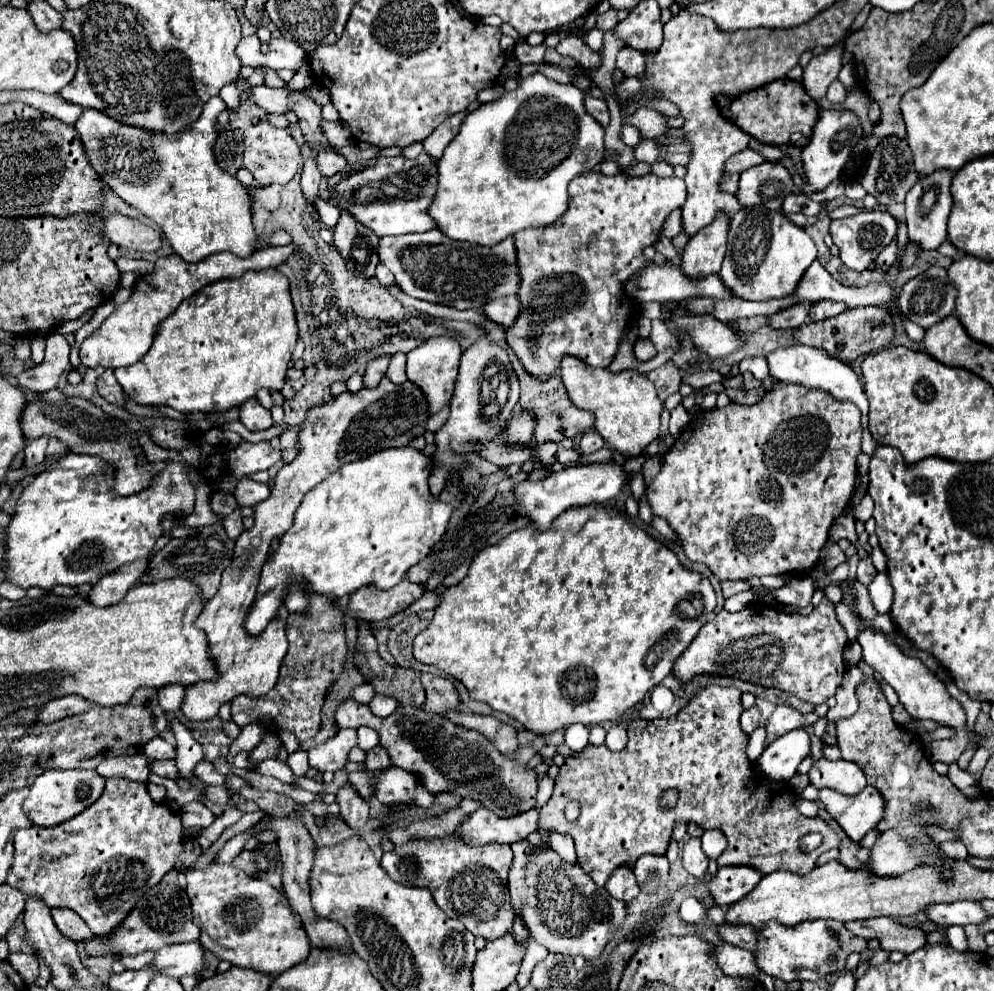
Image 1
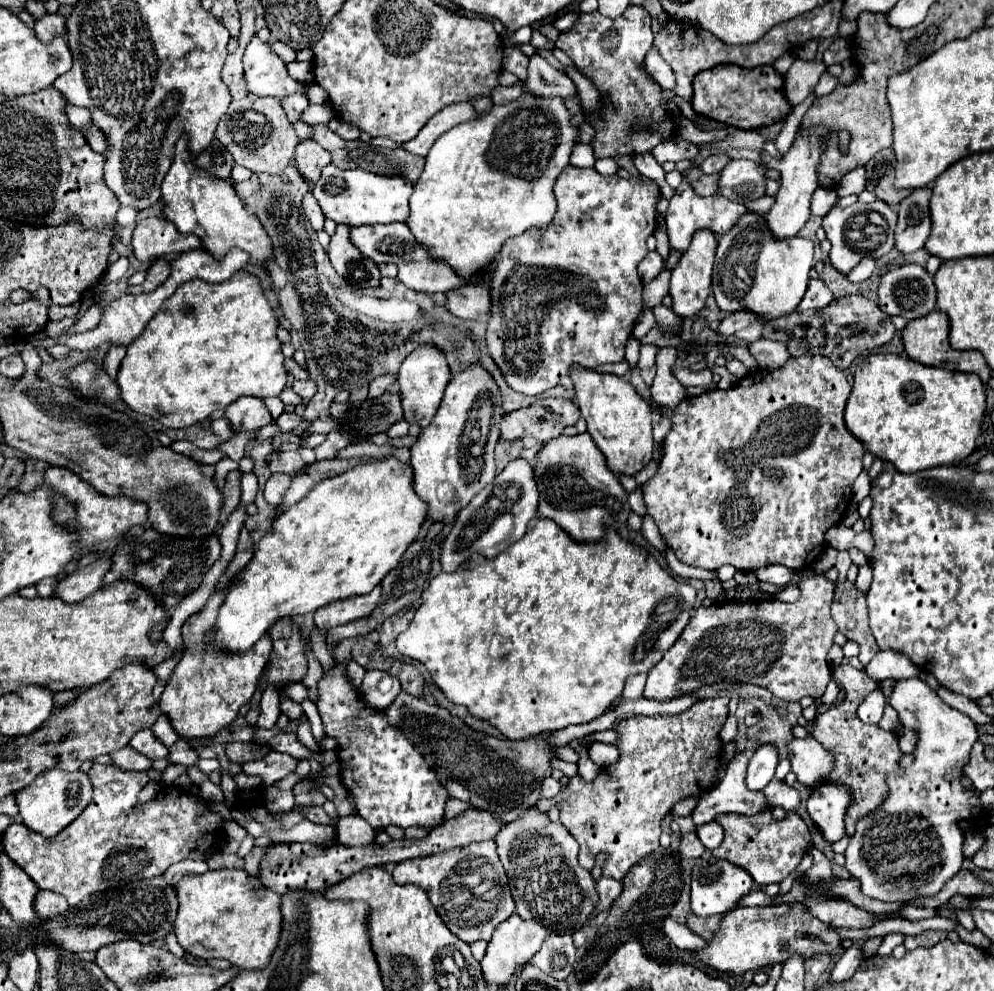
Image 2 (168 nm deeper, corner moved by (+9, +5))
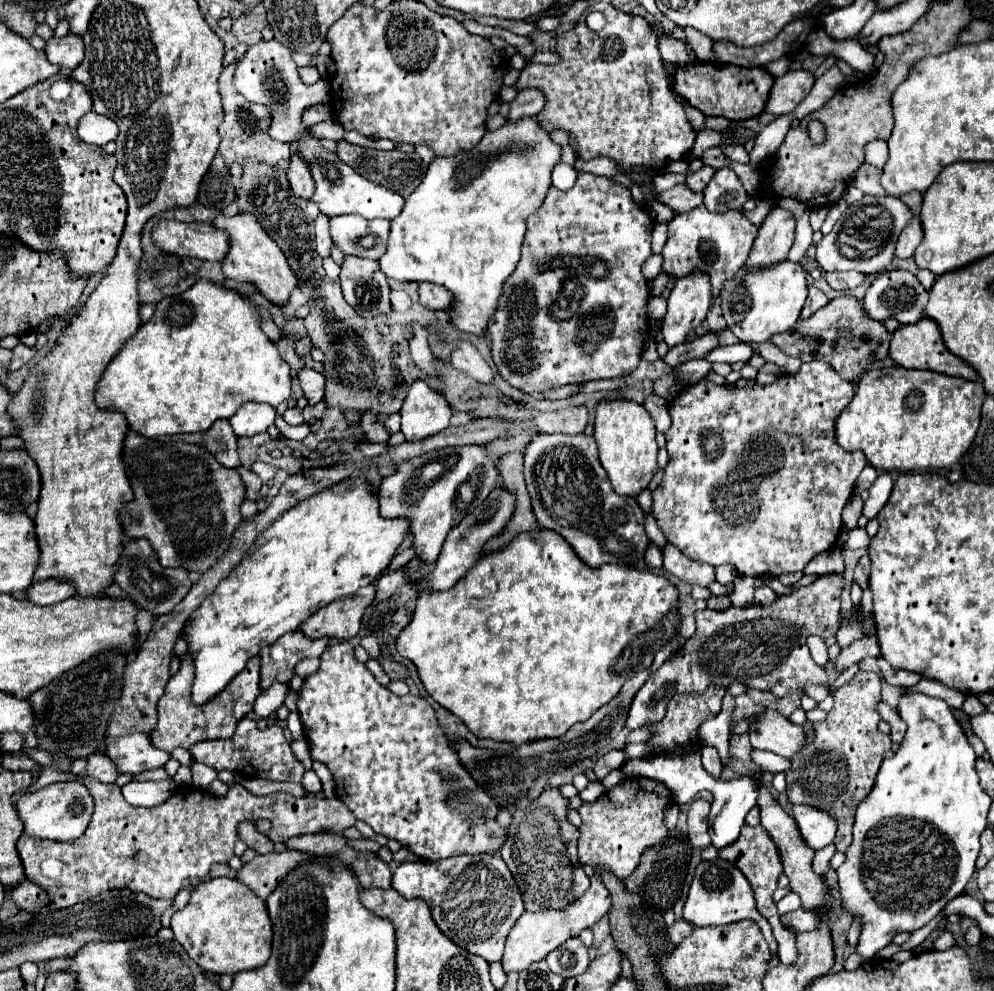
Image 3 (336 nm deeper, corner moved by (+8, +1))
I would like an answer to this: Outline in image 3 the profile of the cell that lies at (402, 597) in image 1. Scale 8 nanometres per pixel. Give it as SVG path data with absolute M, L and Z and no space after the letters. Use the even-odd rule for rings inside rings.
M368 585L364 589L358 589L358 593L350 597L342 597L332 601L332 605L326 605L318 609L312 617L308 617L302 625L300 631L308 639L320 639L320 637L330 637L330 639L352 639L358 633L358 625L362 621L362 615L370 601L376 597L376 587Z

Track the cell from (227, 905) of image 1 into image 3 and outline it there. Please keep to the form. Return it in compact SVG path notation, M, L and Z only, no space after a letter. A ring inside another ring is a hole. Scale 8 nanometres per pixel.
M212 879L208 883L200 883L192 887L190 903L182 911L174 913L170 927L174 931L174 939L180 941L184 951L204 971L210 971L216 975L236 975L240 971L256 969L256 967L262 967L270 957L272 923L266 911L266 903L236 879Z

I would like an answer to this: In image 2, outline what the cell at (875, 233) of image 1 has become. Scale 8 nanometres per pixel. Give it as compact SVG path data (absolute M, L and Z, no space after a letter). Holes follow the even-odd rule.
M875 199L873 203L857 201L849 207L835 205L823 217L823 229L827 233L827 239L831 241L829 261L841 273L847 275L863 257L883 257L885 253L891 251L891 247L895 243L895 239L893 239L895 223L897 223L897 213L887 203L883 203L879 199Z

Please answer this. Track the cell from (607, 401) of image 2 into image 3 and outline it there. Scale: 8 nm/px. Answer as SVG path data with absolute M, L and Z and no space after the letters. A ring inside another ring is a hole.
M602 401L596 407L594 421L594 439L598 443L600 461L612 481L612 487L618 495L638 497L642 489L648 487L652 477L658 471L658 445L656 445L656 429L650 419L650 413L634 403L634 401Z

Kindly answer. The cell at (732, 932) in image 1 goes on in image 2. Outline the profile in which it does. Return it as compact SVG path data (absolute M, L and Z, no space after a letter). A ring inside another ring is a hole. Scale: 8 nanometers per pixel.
M689 913L687 915L687 927L693 931L693 933L697 933L697 935L701 935L703 939L713 939L715 935L717 935L717 931L719 931L719 925L721 925L721 919L723 919L723 915L711 915L711 917L699 917L699 915L695 915L695 913Z

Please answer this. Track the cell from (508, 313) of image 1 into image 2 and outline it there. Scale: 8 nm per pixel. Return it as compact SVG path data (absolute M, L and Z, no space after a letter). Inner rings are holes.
M477 283L477 285L463 285L453 289L447 295L447 309L461 317L461 319L477 319L479 315L491 313L491 287Z

